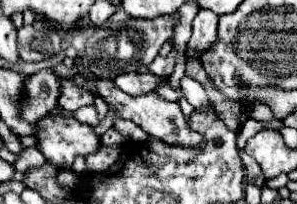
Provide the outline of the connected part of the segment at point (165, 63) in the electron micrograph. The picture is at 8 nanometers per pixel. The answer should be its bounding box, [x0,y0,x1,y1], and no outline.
[149,47,179,77]

